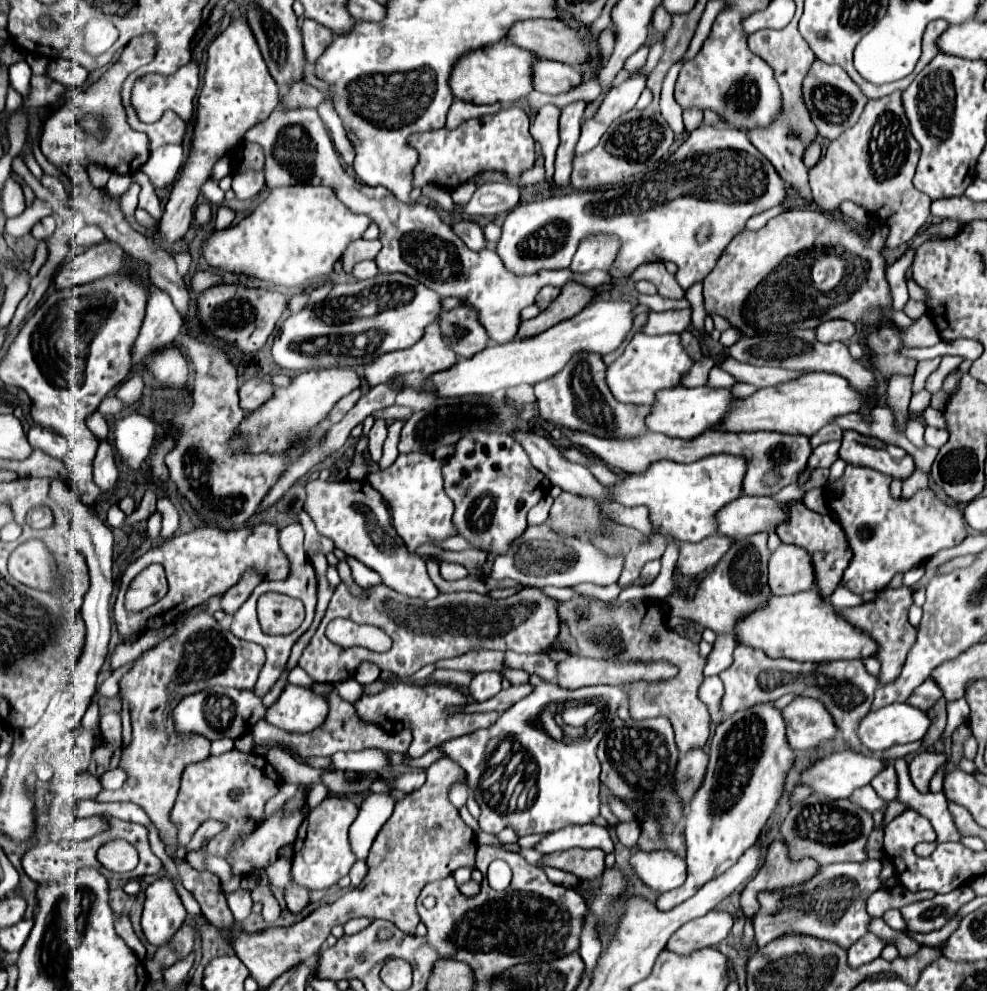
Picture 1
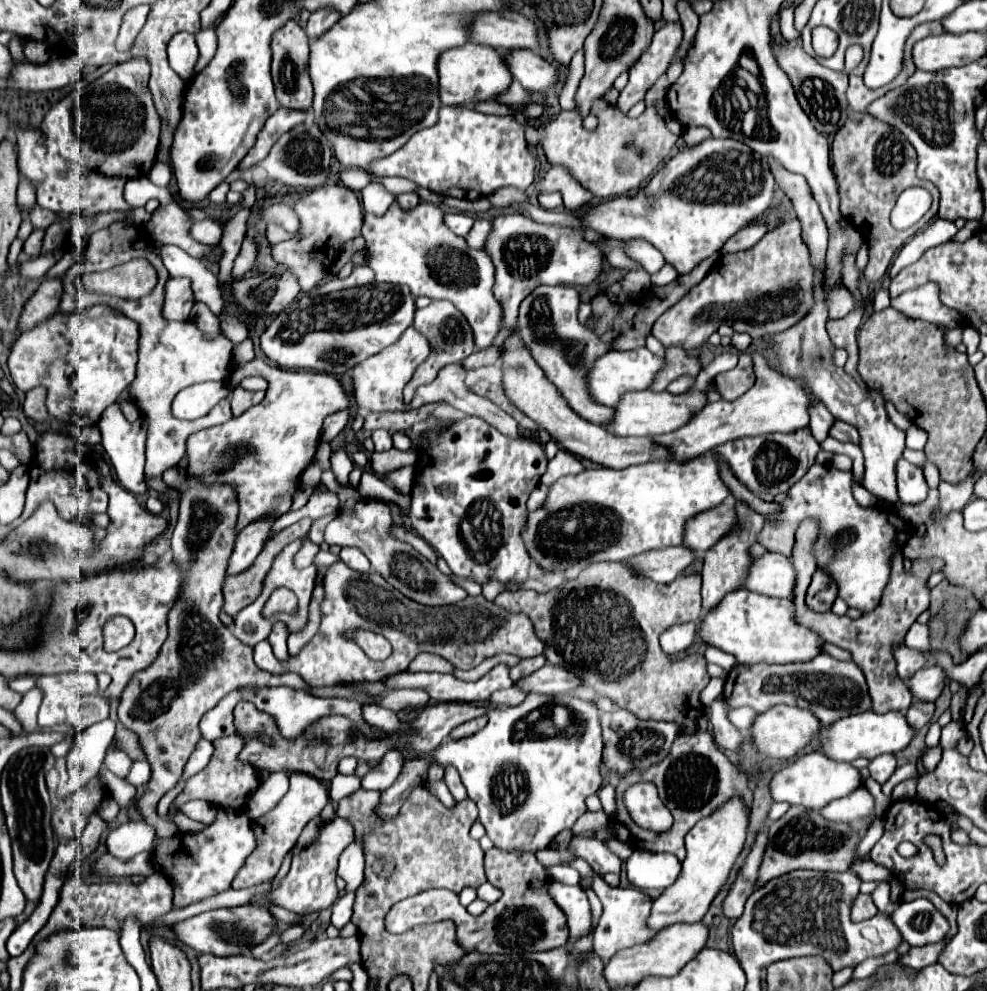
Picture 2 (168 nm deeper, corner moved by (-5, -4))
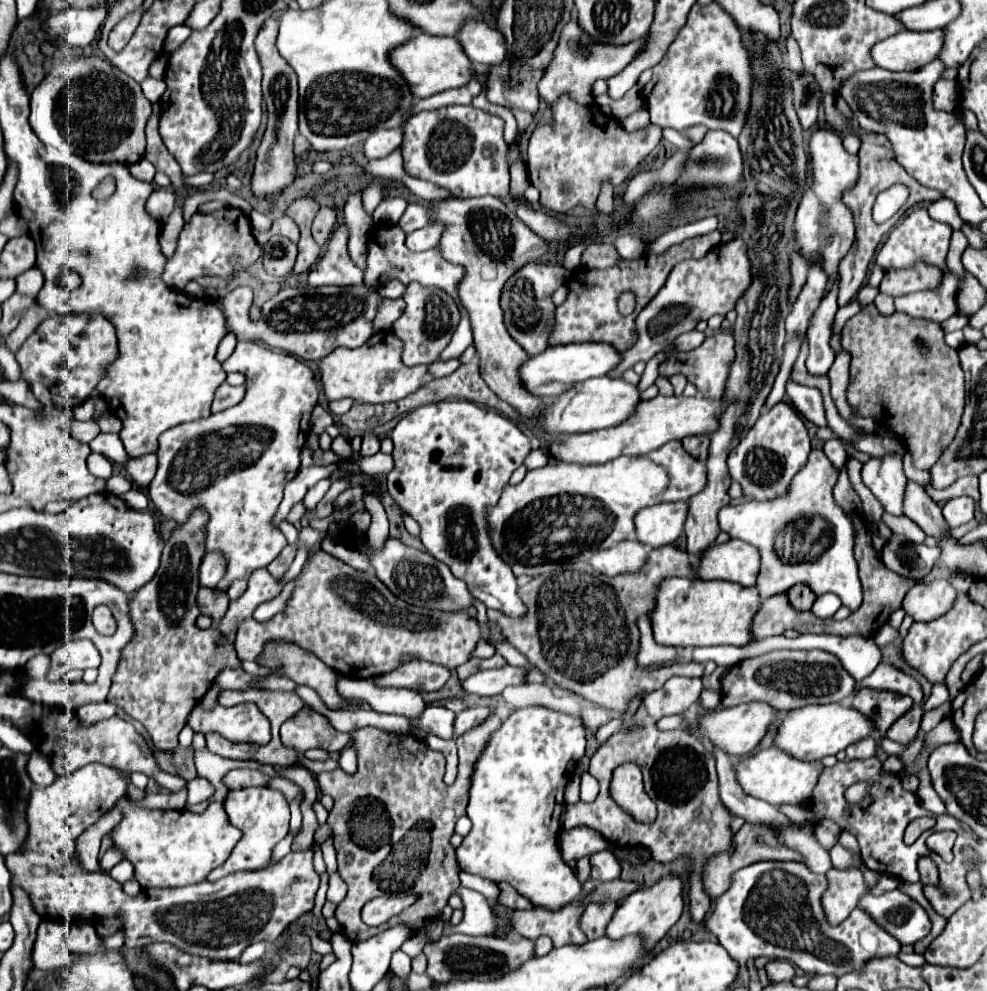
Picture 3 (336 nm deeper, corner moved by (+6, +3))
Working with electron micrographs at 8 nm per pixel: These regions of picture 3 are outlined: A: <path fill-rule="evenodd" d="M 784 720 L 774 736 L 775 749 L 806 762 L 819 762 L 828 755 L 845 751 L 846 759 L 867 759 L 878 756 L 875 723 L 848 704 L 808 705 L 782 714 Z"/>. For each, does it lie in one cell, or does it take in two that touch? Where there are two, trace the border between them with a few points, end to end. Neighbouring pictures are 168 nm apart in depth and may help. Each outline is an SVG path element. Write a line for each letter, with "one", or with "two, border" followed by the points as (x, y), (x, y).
A: two, border (875, 736), (867, 736), (861, 740), (854, 741), (845, 751)

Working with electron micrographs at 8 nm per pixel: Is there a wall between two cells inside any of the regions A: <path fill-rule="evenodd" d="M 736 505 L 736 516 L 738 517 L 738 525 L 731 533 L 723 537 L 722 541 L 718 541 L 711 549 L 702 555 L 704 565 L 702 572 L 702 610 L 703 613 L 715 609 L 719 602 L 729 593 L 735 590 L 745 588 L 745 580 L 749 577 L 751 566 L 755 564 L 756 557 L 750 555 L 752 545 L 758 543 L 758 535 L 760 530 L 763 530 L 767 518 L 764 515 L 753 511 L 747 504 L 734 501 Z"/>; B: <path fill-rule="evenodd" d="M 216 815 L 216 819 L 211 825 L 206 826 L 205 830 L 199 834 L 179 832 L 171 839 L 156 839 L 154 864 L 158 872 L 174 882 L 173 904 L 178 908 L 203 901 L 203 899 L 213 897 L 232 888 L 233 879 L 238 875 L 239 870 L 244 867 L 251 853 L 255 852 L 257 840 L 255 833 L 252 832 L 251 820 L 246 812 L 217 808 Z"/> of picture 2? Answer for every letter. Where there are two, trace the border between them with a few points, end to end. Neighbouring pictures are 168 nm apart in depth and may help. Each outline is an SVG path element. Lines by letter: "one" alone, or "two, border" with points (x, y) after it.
A: one
B: one

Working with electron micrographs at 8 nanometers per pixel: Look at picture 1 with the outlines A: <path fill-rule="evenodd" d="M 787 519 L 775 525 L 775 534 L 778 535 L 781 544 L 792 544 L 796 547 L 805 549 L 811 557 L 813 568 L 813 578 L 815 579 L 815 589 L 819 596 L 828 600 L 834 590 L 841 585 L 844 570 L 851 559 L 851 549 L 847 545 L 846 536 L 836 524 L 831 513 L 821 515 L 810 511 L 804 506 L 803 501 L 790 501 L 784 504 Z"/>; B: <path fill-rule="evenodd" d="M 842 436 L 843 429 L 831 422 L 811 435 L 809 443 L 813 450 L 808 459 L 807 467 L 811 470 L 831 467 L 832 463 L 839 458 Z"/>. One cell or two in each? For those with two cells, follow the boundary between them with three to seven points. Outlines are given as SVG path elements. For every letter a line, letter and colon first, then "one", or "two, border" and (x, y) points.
A: one
B: two, border (840, 441), (829, 440), (813, 448)

